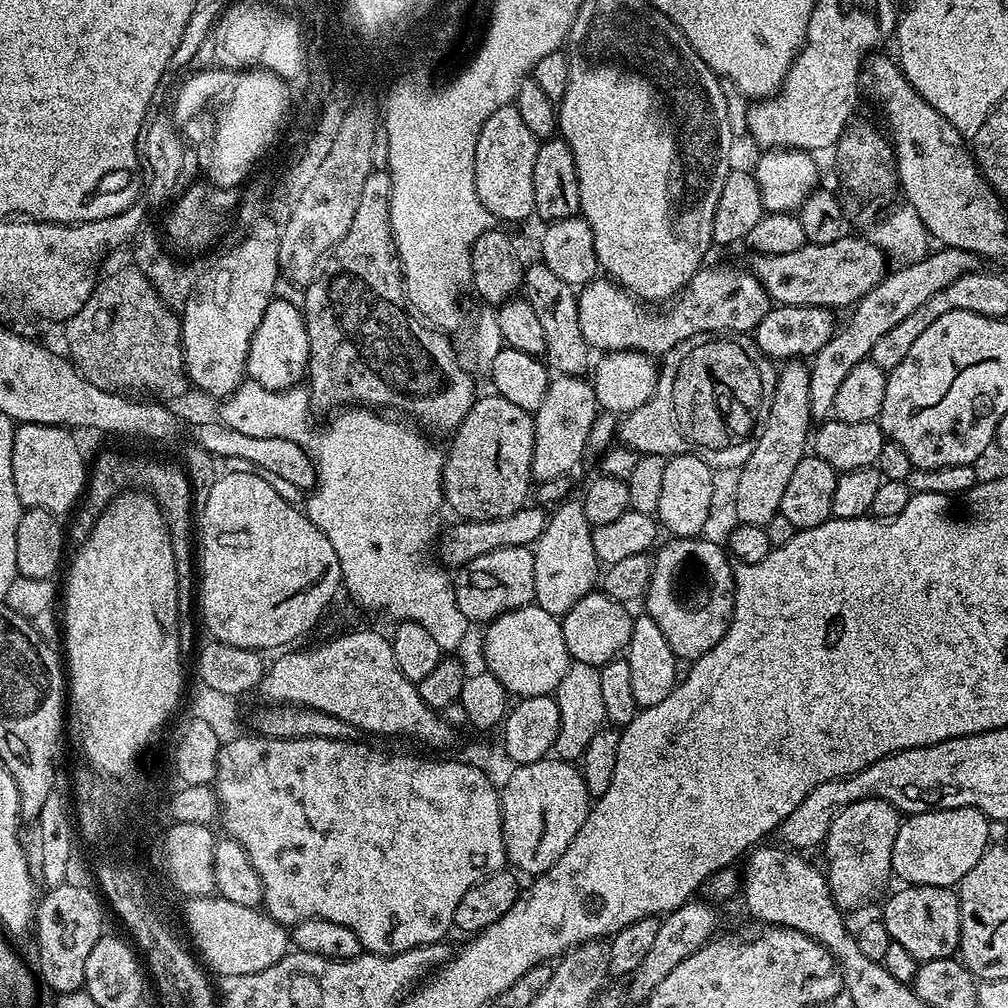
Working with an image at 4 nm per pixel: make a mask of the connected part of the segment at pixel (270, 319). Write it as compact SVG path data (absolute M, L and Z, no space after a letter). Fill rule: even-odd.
M273 298L268 303L262 322L258 322L258 330L254 330L254 338L250 338L246 369L251 383L261 384L266 390L275 392L295 388L305 379L310 354L303 311L297 305L295 308L290 301L280 299Z

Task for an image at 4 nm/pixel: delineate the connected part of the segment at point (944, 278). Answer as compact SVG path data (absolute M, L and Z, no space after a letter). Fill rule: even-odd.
M941 247L939 251L929 251L921 260L900 266L897 272L889 271L884 280L878 282L878 286L874 286L870 294L866 294L847 313L848 321L845 324L843 321L837 327L830 342L826 342L826 346L822 346L822 350L811 357L808 372L813 421L823 421L832 412L834 397L838 395L838 386L842 386L842 378L846 378L846 374L850 374L850 370L854 370L858 362L871 357L874 342L878 342L882 334L894 330L894 326L898 326L902 318L910 318L910 314L914 314L914 310L918 310L918 306L926 302L926 298L934 298L934 294L946 290L950 282L958 282L958 278L966 274L981 271L982 260L975 252L945 247Z

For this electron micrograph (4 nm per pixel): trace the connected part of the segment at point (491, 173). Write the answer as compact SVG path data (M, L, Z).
M515 103L503 104L486 118L474 154L474 186L482 206L497 221L524 220L535 213L534 158L539 149L536 136L522 122Z

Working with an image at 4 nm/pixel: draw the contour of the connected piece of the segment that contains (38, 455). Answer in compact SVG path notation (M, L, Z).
M22 424L16 428L12 447L14 486L25 509L41 508L63 517L79 505L90 475L84 456L69 429L59 424Z

